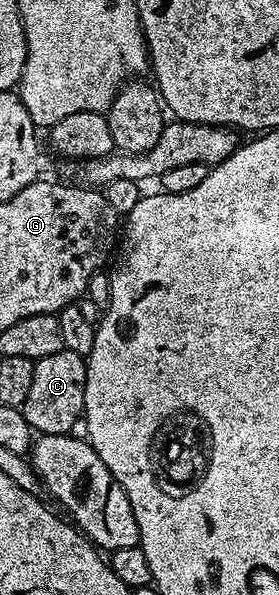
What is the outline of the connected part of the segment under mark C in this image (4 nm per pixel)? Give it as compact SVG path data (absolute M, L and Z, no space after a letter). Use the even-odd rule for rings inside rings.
M65 348L57 355L49 355L35 362L33 383L29 386L29 395L21 408L36 434L61 435L71 432L73 423L80 421L83 416L86 378L85 358Z

